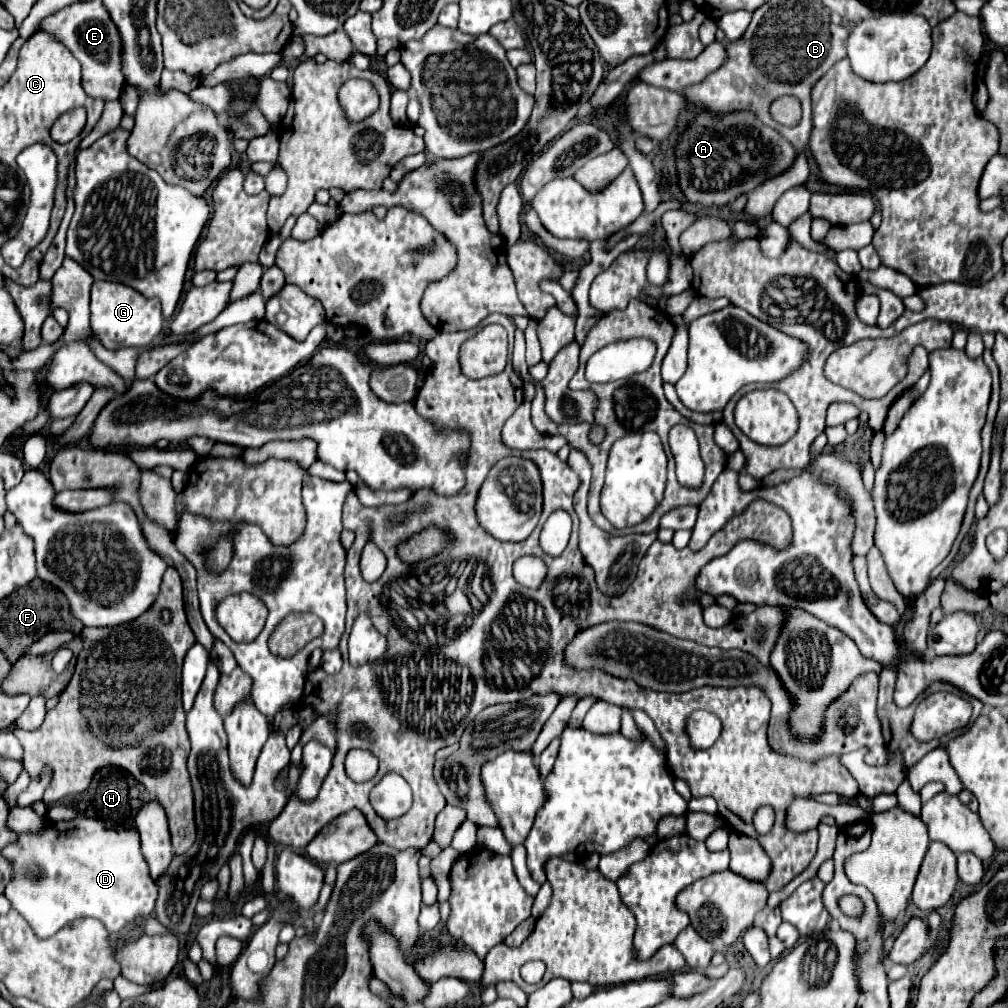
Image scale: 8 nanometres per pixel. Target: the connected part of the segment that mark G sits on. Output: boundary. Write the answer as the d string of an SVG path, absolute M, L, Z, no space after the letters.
M94 282L92 284L92 300L90 300L90 326L96 332L98 340L110 350L118 350L124 346L150 346L154 338L162 330L162 310L160 300L140 296L140 292L128 288L126 284L108 284Z

